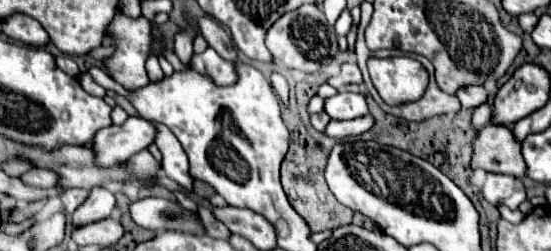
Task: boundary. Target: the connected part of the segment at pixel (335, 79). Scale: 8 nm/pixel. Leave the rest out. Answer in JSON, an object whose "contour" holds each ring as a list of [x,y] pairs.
{"contour":[[[342,64],[342,70],[338,76],[332,76],[328,80],[330,86],[334,86],[336,90],[348,86],[348,84],[362,84],[362,74],[360,68],[356,64]]]}

